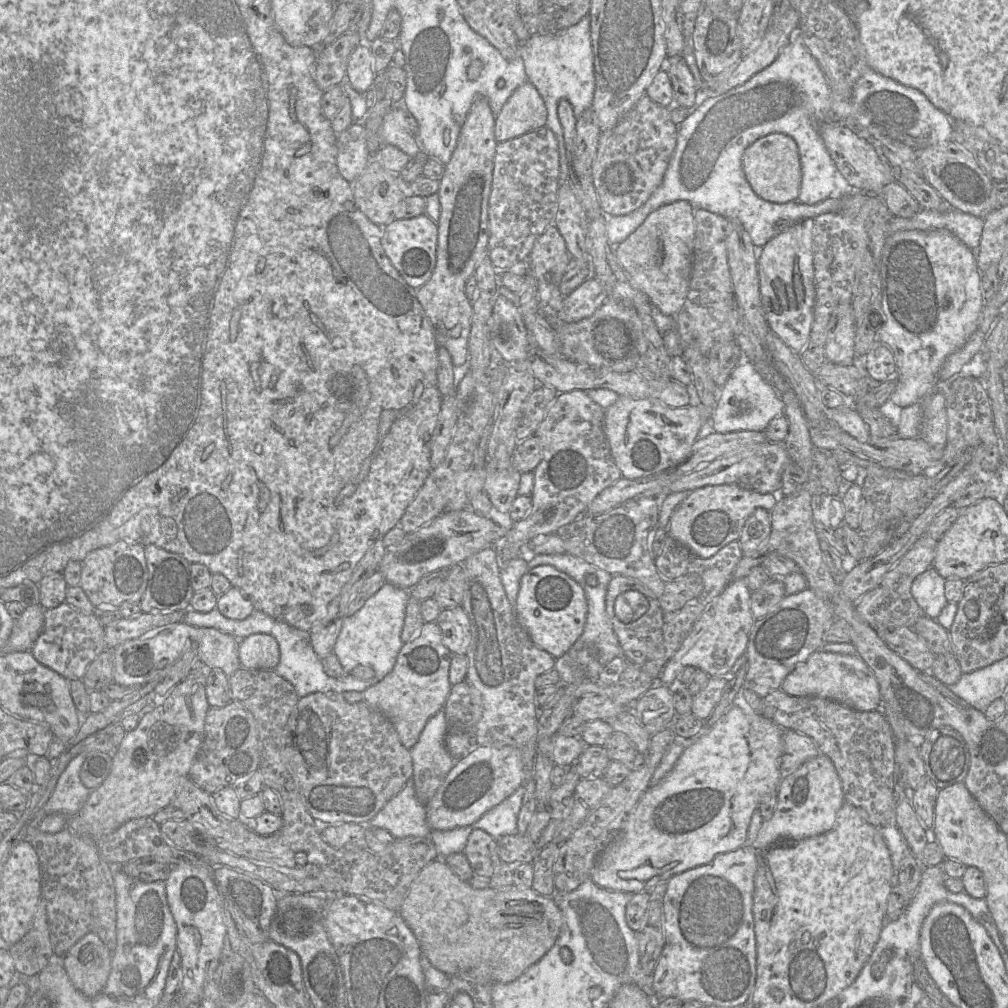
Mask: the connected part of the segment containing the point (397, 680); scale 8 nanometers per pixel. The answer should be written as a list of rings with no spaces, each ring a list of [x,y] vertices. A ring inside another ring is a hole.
[[[424,622],[414,638],[402,645],[392,671],[362,692],[363,701],[392,722],[408,750],[417,743],[427,721],[443,709],[452,686],[449,669],[453,655],[442,642],[439,626],[435,622]]]

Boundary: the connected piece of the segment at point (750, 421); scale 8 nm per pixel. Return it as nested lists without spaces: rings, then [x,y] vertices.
[[[745,359],[733,369],[722,388],[711,416],[714,431],[728,433],[740,430],[764,431],[769,422],[784,414],[784,403],[774,387],[765,381],[755,366]]]

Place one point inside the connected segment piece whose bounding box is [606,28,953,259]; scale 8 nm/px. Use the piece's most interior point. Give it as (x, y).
(792, 96)

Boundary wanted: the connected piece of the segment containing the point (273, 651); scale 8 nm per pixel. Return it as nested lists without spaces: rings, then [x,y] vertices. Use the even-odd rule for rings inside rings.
[[[251,634],[239,640],[238,656],[244,668],[274,670],[279,663],[278,643],[269,634]]]

